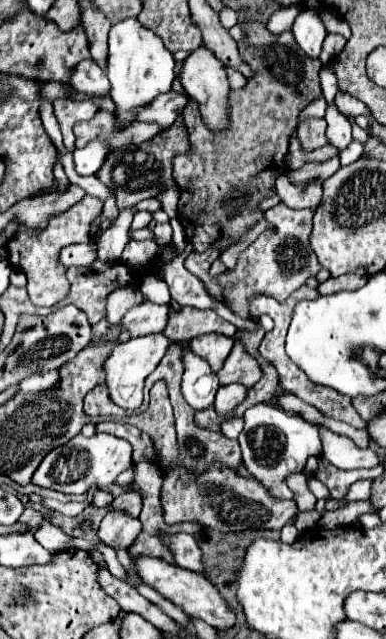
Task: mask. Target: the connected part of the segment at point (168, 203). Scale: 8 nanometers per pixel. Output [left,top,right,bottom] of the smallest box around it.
[156,188,178,218]

